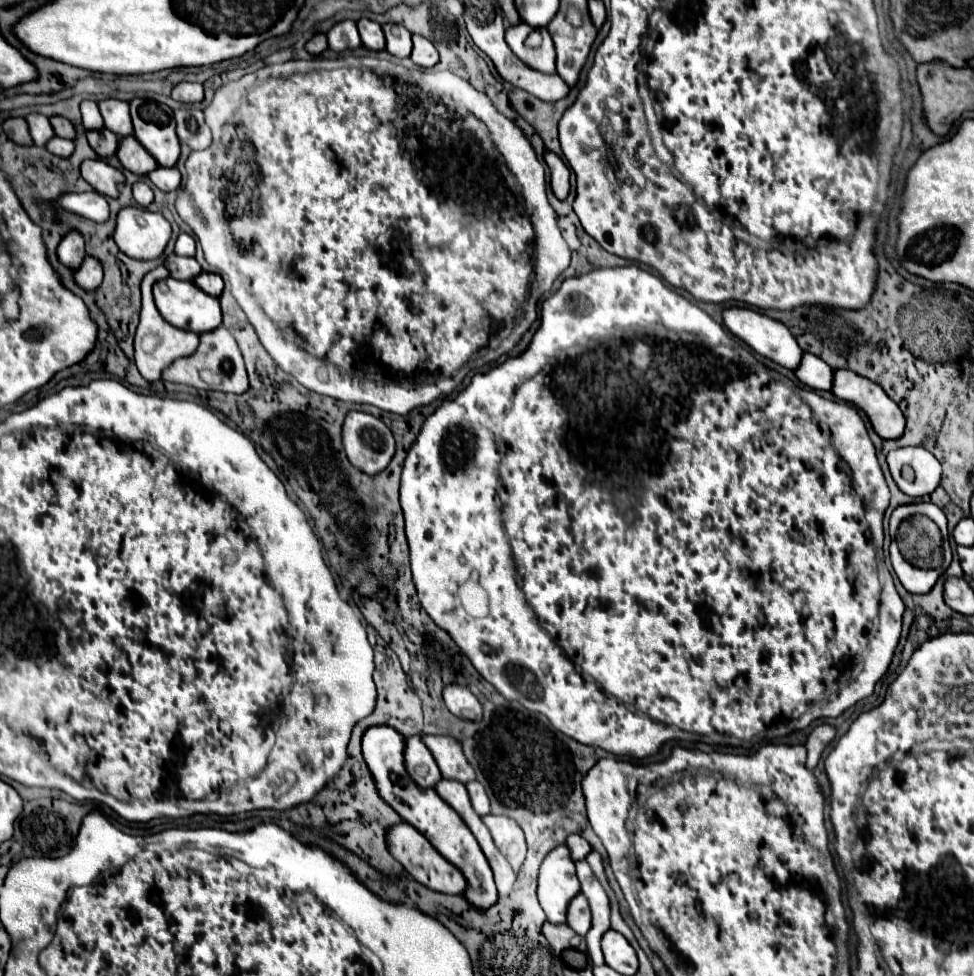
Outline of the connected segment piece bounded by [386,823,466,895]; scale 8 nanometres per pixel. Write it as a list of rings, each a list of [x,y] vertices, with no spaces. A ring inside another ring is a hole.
[[[396,823],[392,827],[388,827],[388,833],[386,833],[386,845],[388,845],[388,851],[390,855],[400,861],[404,865],[404,869],[408,871],[408,875],[412,875],[416,881],[420,881],[422,885],[434,889],[434,891],[440,891],[440,893],[450,893],[450,895],[460,895],[464,893],[466,889],[466,879],[464,875],[454,867],[450,865],[430,843],[428,839],[422,837],[420,831],[416,831],[412,825],[408,823]]]

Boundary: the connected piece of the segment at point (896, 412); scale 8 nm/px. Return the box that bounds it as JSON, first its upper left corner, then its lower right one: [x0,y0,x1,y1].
[832,369,904,439]

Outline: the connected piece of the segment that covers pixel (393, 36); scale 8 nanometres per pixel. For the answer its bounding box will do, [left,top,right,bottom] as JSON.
[382,25,412,59]

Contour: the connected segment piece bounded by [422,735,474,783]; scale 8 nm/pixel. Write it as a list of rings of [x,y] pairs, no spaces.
[[[422,735],[422,741],[432,751],[444,779],[456,779],[462,783],[474,781],[474,769],[468,765],[460,743],[446,735]]]

